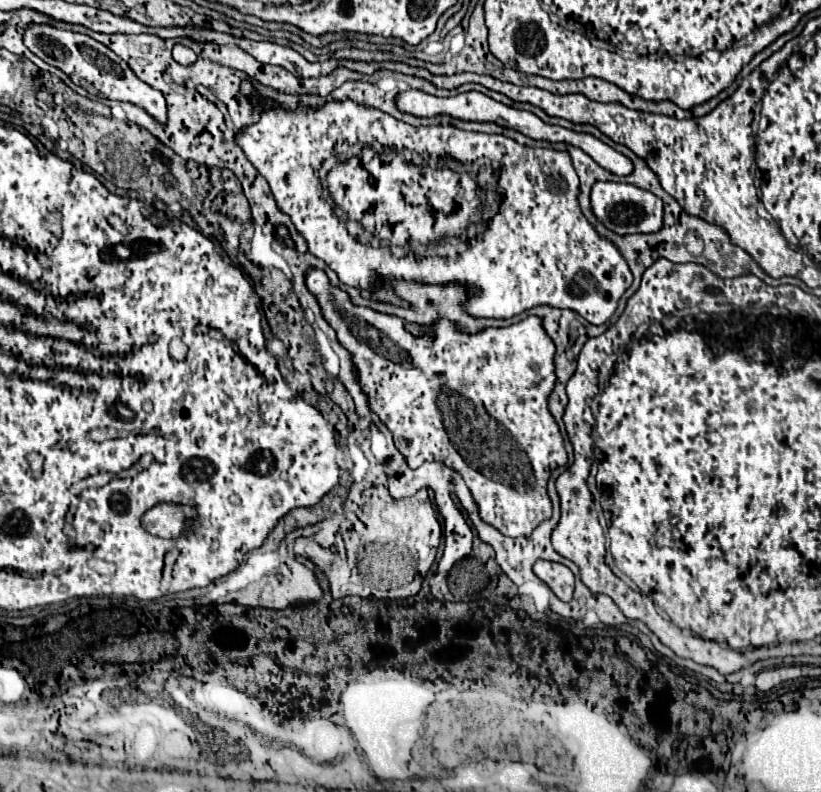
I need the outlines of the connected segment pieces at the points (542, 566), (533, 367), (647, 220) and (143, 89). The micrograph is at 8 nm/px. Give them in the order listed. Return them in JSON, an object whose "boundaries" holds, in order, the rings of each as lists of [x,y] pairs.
{"boundaries":[[[[540,559],[533,570],[557,594],[559,600],[563,600],[563,602],[571,600],[573,588],[575,588],[575,578],[567,566]]],[[[321,270],[321,276],[307,276],[307,288],[319,300],[319,306],[323,310],[323,318],[335,328],[339,342],[353,354],[353,364],[357,366],[357,376],[359,376],[361,384],[365,384],[371,410],[379,414],[379,418],[387,424],[387,428],[391,428],[393,438],[395,438],[395,446],[407,458],[407,464],[411,468],[421,466],[421,462],[433,462],[435,460],[435,462],[443,462],[443,464],[451,466],[453,470],[457,470],[465,478],[465,484],[469,486],[469,490],[471,490],[471,494],[479,506],[481,518],[485,522],[489,522],[491,526],[495,526],[505,536],[529,536],[535,526],[539,526],[543,520],[551,518],[551,500],[547,496],[547,480],[551,476],[553,466],[557,468],[557,466],[567,462],[567,452],[563,446],[563,436],[559,432],[559,426],[555,424],[555,420],[547,408],[547,396],[551,394],[551,388],[555,384],[555,374],[553,374],[553,370],[555,370],[555,364],[553,364],[555,344],[551,344],[551,338],[543,332],[543,326],[539,324],[539,320],[535,320],[535,316],[529,316],[523,322],[513,324],[509,328],[487,328],[479,334],[465,336],[463,332],[459,332],[455,322],[445,320],[445,318],[439,320],[437,326],[433,326],[433,328],[423,328],[423,326],[405,322],[397,316],[389,316],[389,314],[375,312],[371,308],[355,306],[355,304],[351,304],[349,296],[343,290],[331,288],[327,274],[323,270]]],[[[599,182],[591,190],[591,204],[595,216],[613,232],[625,234],[651,234],[663,228],[663,200],[653,192],[621,182]]],[[[31,22],[25,28],[23,42],[35,56],[39,56],[47,64],[63,70],[75,84],[85,88],[89,94],[109,98],[109,100],[127,100],[131,104],[145,108],[157,122],[167,120],[167,104],[165,104],[163,94],[159,90],[143,84],[135,76],[135,72],[131,72],[131,68],[111,48],[103,46],[101,42],[93,40],[91,36],[71,32],[71,30],[59,30],[49,24]]]]}

